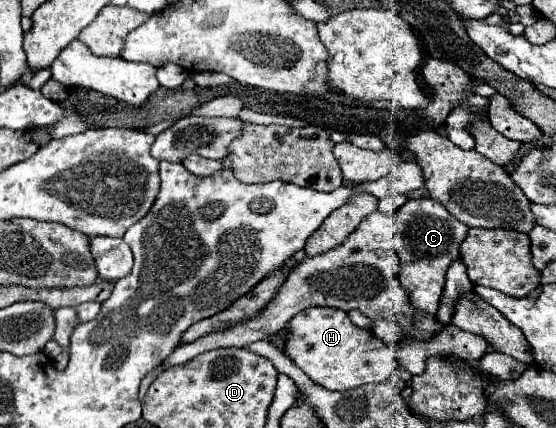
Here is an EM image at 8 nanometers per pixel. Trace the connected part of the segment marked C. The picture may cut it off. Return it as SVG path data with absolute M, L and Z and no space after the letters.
M431 197L409 199L395 213L395 221L397 221L395 251L401 259L399 281L417 309L435 315L445 285L445 273L451 261L459 255L459 245L463 243L469 227L455 219L451 213L447 213L445 207Z

